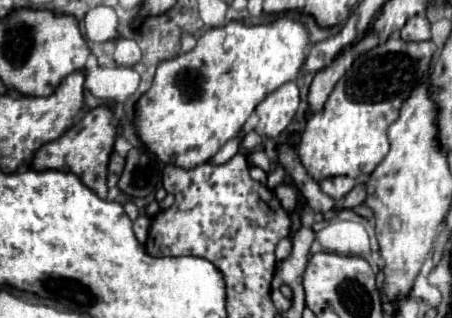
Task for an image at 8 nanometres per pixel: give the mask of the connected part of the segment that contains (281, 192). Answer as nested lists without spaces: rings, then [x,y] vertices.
[[[280,184],[274,192],[276,192],[278,200],[282,202],[282,206],[284,206],[288,212],[292,212],[294,206],[296,206],[296,194],[294,194],[294,190],[292,190],[288,184]]]

